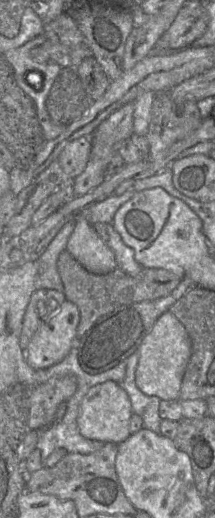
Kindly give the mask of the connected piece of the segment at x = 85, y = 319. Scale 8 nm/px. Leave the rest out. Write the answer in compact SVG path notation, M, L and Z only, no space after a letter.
M67 251L59 255L57 270L63 283L63 293L66 300L74 303L80 312L76 333L77 340L80 340L92 329L103 316L125 305L166 297L184 278L181 270L170 269L144 269L136 276L128 275L119 268L105 275L93 274L87 271Z

